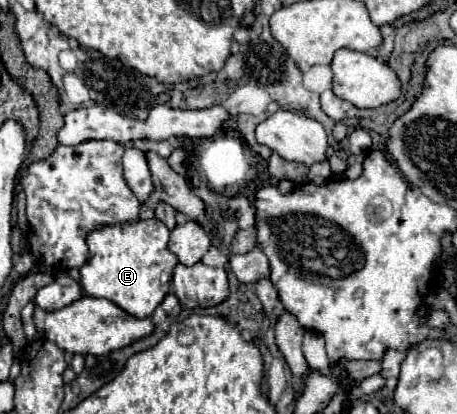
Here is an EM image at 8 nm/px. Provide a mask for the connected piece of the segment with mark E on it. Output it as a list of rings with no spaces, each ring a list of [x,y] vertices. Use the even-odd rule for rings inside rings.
[[[137,220],[131,224],[123,226],[109,226],[101,228],[99,232],[91,232],[87,236],[87,246],[89,246],[89,260],[81,266],[81,288],[85,290],[87,296],[93,298],[105,298],[129,312],[135,318],[147,318],[153,314],[153,310],[163,302],[167,292],[171,290],[171,278],[173,278],[173,268],[177,266],[177,258],[173,252],[167,248],[169,242],[169,230],[163,222],[159,220]]]

